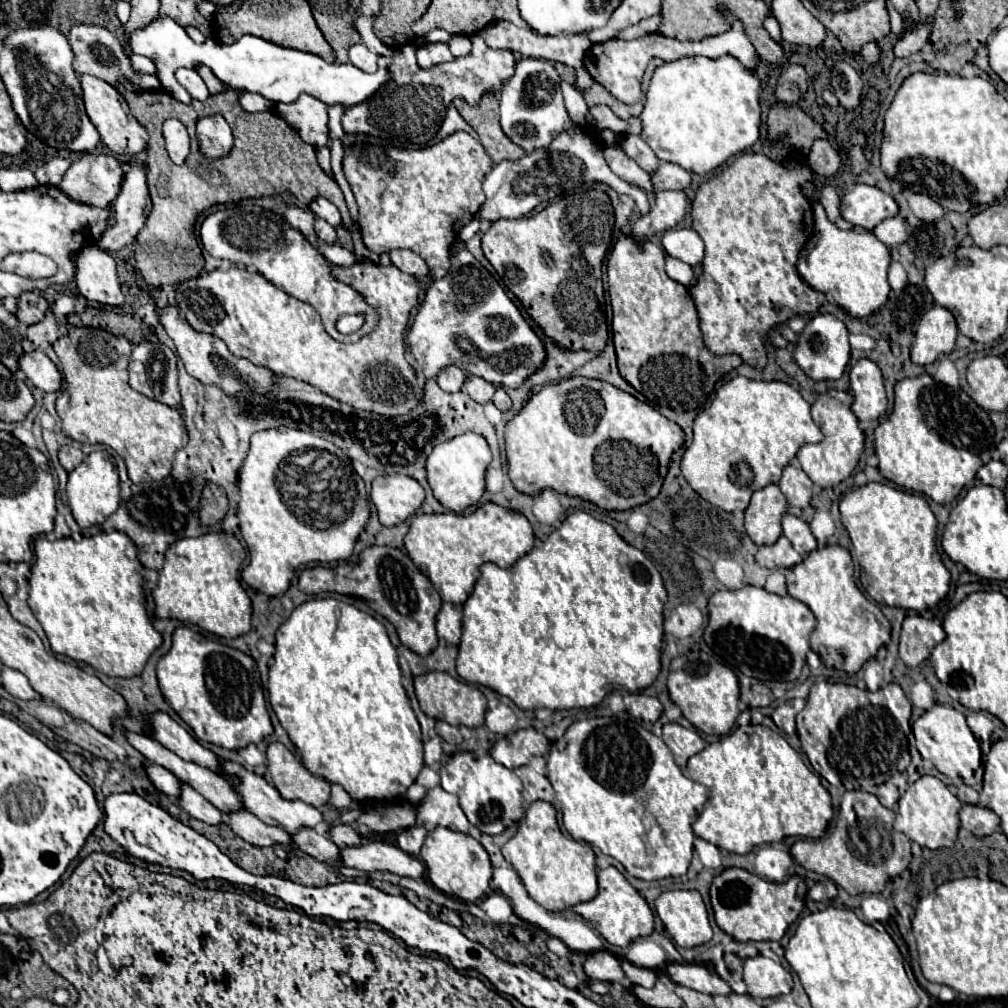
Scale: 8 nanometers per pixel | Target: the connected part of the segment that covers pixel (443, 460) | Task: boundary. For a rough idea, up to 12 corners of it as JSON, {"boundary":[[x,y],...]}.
{"boundary":[[466,432],[426,462],[436,500],[454,512],[486,492],[490,446]]}

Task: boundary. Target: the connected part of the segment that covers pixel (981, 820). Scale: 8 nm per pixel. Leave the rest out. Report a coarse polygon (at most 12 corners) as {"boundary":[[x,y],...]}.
{"boundary":[[964,804],[960,826],[976,838],[998,830],[1000,818],[988,808]]}

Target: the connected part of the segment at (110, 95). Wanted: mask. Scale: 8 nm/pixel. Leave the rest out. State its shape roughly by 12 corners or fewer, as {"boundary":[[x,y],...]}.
{"boundary":[[82,74],[86,114],[120,158],[146,150],[122,94]]}

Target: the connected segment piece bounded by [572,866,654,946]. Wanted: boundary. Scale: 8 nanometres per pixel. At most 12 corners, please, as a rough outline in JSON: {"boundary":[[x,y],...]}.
{"boundary":[[614,866],[576,904],[614,946],[650,936],[650,906]]}

